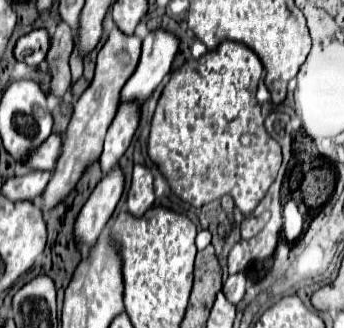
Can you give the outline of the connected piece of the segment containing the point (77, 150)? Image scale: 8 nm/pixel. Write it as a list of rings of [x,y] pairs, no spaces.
[[[118,28],[110,30],[110,36],[108,36],[106,44],[98,52],[96,78],[86,88],[86,92],[80,96],[80,100],[74,104],[74,114],[72,114],[70,126],[66,130],[62,154],[60,154],[56,170],[54,170],[46,190],[42,194],[42,212],[48,214],[56,204],[60,204],[72,192],[72,188],[78,184],[78,180],[84,176],[84,172],[94,162],[98,162],[106,130],[112,124],[112,120],[116,116],[116,110],[118,110],[120,90],[126,84],[126,80],[132,76],[132,72],[134,72],[134,68],[138,64],[140,44],[142,44],[142,40],[138,36],[134,36],[134,34],[126,36]]]

